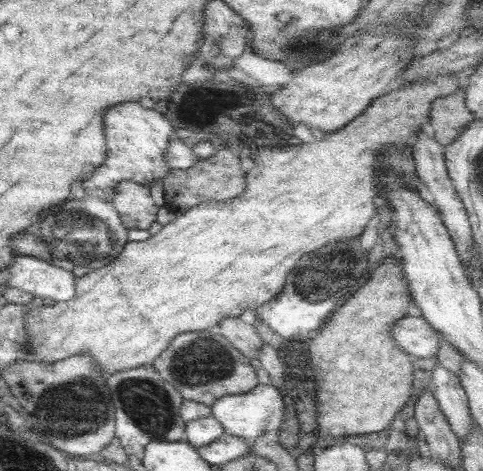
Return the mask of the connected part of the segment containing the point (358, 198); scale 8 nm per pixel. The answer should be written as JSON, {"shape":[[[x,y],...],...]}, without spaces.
{"shape":[[[446,73],[446,75],[438,75],[438,77],[420,77],[420,79],[404,83],[404,85],[394,85],[388,93],[374,99],[358,117],[354,117],[350,123],[346,123],[340,131],[326,133],[322,137],[314,135],[316,141],[312,141],[312,149],[310,149],[310,143],[300,143],[300,145],[296,145],[296,149],[294,149],[294,145],[288,145],[288,147],[282,147],[282,149],[272,149],[272,147],[270,149],[268,147],[258,149],[258,153],[254,157],[254,163],[250,163],[246,167],[246,189],[236,199],[230,199],[230,201],[224,201],[224,203],[204,201],[200,205],[194,205],[194,207],[186,209],[184,213],[176,213],[176,219],[162,225],[158,235],[150,235],[150,239],[142,241],[142,243],[126,243],[124,249],[120,251],[120,255],[110,265],[106,265],[102,269],[92,269],[84,277],[78,277],[76,279],[76,293],[70,301],[52,303],[50,307],[28,307],[26,315],[24,315],[24,319],[28,321],[28,325],[26,325],[26,339],[28,339],[28,347],[30,347],[28,361],[54,363],[54,361],[62,361],[70,355],[80,355],[80,353],[90,351],[90,357],[94,359],[94,363],[108,373],[116,373],[116,371],[124,371],[124,369],[136,369],[136,367],[142,367],[142,365],[152,365],[152,361],[180,333],[214,331],[216,325],[222,319],[236,319],[246,309],[258,309],[260,305],[272,301],[274,297],[280,295],[280,291],[286,283],[286,275],[298,265],[298,261],[306,253],[312,253],[312,251],[320,249],[320,245],[332,245],[334,241],[348,241],[348,239],[356,237],[358,233],[362,233],[362,229],[366,227],[370,217],[376,215],[376,211],[372,211],[372,199],[376,195],[380,195],[376,191],[376,165],[380,165],[382,159],[384,159],[382,157],[382,147],[402,147],[404,141],[408,141],[414,133],[418,133],[420,127],[428,121],[430,103],[434,103],[440,97],[454,95],[458,89],[462,89],[462,85],[460,85],[456,73]]]}

